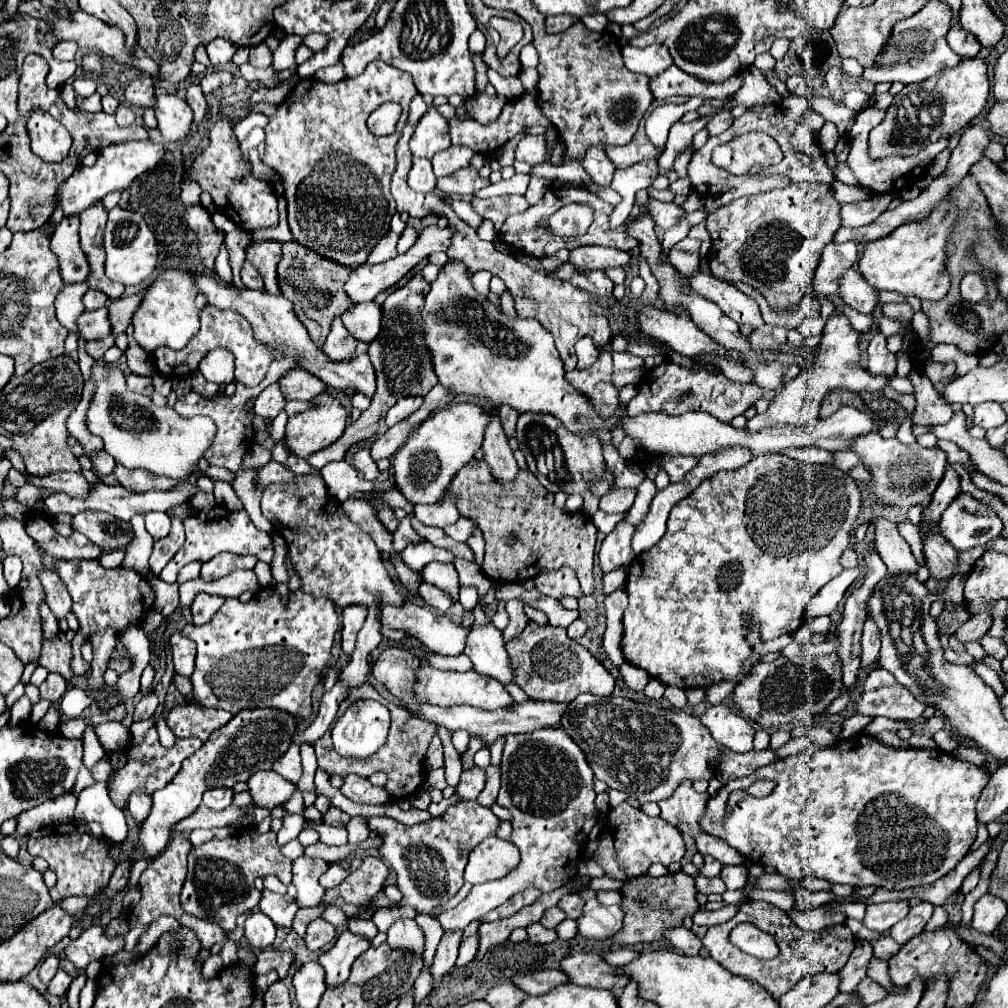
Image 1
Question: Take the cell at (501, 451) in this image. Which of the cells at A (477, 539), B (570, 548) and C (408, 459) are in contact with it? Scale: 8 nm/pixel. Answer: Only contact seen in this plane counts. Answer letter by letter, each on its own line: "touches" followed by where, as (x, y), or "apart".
A: apart
B: touches (496, 477)
C: touches (486, 427)

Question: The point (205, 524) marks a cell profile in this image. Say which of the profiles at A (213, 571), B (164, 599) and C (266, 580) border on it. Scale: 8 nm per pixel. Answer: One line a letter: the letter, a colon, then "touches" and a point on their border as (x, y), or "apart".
A: touches (232, 554)
B: touches (166, 582)
C: touches (263, 561)

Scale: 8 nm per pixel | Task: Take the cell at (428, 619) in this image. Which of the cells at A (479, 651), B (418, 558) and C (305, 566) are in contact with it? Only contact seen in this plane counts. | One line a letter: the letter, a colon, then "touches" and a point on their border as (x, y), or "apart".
A: touches (465, 640)
B: apart
C: touches (394, 603)

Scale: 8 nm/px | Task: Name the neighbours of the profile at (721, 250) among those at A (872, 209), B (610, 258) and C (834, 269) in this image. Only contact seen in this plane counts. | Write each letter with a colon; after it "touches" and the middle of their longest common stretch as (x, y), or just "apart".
A: touches (839, 215)
B: apart
C: touches (818, 264)

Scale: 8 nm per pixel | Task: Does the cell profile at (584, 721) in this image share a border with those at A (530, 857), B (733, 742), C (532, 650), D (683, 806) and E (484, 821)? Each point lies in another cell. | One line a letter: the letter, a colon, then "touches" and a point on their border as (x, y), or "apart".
A: touches (580, 748)
B: touches (709, 731)
C: touches (590, 694)
D: touches (675, 788)
E: apart

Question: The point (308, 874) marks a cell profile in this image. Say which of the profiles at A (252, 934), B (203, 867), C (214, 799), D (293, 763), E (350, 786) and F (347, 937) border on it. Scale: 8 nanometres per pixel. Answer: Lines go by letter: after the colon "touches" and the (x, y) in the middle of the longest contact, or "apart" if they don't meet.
A: apart
B: touches (291, 872)
C: apart
D: apart
E: apart
F: apart

